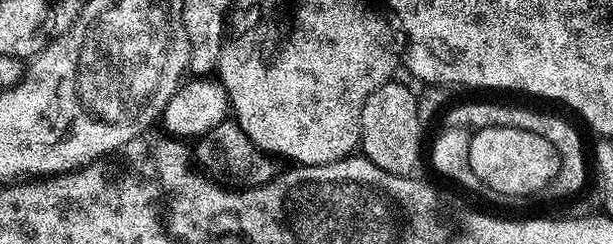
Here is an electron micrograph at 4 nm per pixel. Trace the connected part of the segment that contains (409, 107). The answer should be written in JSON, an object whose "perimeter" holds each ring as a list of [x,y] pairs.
{"perimeter":[[[393,80],[376,88],[368,100],[364,100],[362,113],[361,153],[372,164],[384,168],[384,172],[393,174],[415,173],[418,161],[424,158],[424,142],[422,146],[422,122],[418,119],[419,95],[408,92],[404,84]]]}

